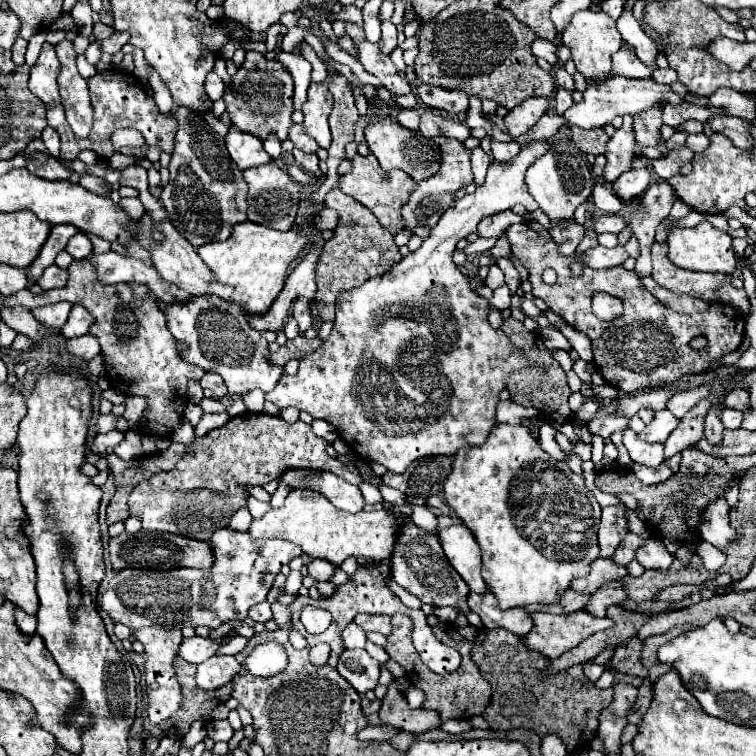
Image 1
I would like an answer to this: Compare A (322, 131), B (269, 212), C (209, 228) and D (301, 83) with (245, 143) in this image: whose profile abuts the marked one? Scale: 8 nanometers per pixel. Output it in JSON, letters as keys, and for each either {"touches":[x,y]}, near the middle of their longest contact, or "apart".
{"A":"apart","B":{"touches":[257,165]},"C":{"touches":[230,156]},"D":"apart"}

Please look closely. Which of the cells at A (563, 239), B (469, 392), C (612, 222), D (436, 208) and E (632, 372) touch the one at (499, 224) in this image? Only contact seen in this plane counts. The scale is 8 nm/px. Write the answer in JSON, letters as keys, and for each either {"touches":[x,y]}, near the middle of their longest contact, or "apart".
{"A":"apart","B":{"touches":[489,215]},"C":"apart","D":"apart","E":{"touches":[512,224]}}

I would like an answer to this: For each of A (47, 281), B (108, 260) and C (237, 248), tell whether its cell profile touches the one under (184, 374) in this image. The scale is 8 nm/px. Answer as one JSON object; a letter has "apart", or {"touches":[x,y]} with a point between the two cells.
{"A":{"touches":[62,286]},"B":{"touches":[96,275]},"C":{"touches":[168,327]}}

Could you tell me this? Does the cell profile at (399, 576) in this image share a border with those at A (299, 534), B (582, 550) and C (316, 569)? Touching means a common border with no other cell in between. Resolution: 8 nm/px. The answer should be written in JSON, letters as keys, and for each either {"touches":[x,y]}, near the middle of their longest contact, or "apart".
{"A":{"touches":[396,532]},"B":{"touches":[451,564]},"C":"apart"}

